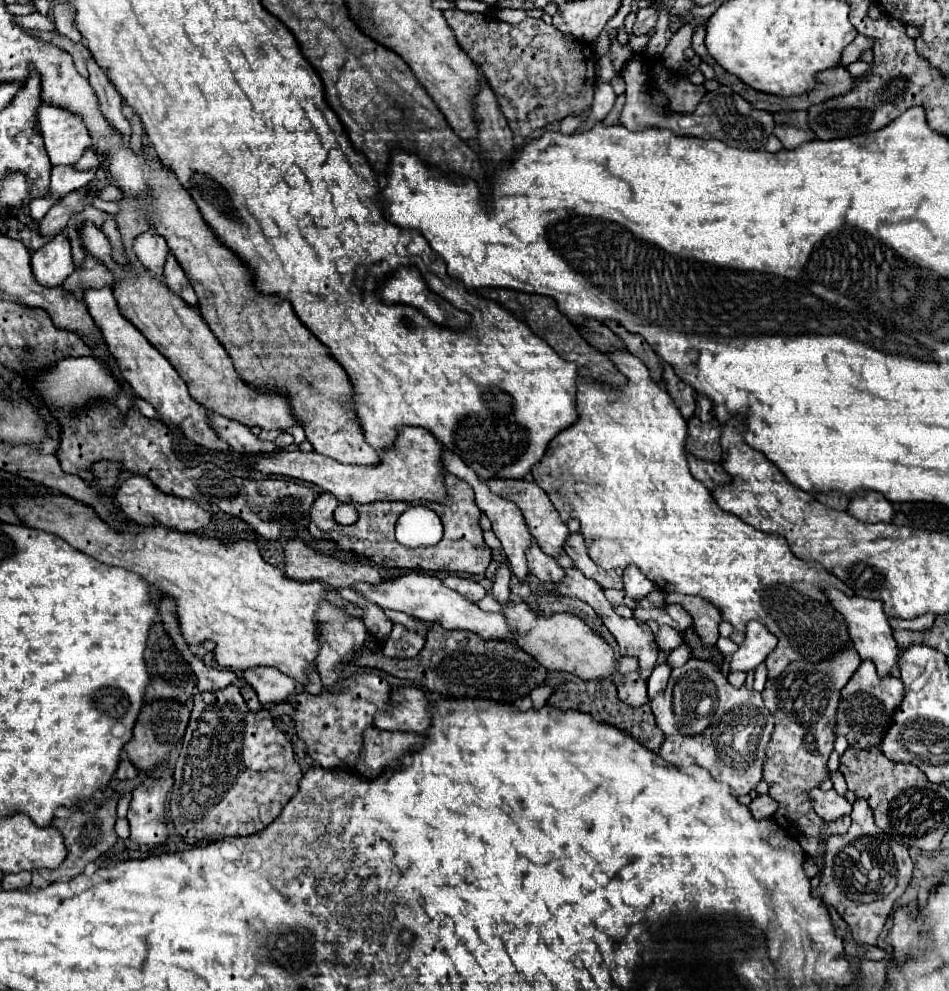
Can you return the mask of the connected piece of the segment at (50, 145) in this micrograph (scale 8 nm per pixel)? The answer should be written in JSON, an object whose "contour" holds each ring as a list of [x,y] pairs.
{"contour":[[[43,104],[37,112],[37,124],[45,140],[51,164],[75,164],[91,146],[91,136],[81,116]]]}

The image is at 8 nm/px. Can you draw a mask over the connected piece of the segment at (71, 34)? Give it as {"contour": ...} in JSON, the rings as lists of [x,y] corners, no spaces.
{"contour":[[[59,2],[59,4],[55,6],[57,32],[63,34],[63,36],[67,36],[67,38],[73,40],[73,42],[81,42],[81,34],[75,30],[71,16],[73,16],[73,12],[71,12],[71,8],[67,8],[67,4],[63,6],[63,2]]]}

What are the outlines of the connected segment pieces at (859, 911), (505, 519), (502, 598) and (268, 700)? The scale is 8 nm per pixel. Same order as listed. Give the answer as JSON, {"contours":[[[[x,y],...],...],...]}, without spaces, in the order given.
{"contours":[[[[813,788],[809,792],[809,798],[811,798],[815,812],[823,820],[831,822],[843,814],[851,814],[851,820],[853,820],[851,828],[845,834],[823,836],[823,844],[825,844],[823,860],[825,862],[823,862],[821,870],[813,860],[807,860],[807,864],[805,864],[807,872],[811,876],[821,874],[821,882],[813,890],[813,894],[821,896],[821,900],[825,904],[835,906],[839,916],[849,924],[853,940],[857,944],[875,944],[879,932],[885,926],[889,912],[893,910],[895,900],[901,898],[901,894],[905,892],[905,888],[911,882],[913,862],[909,858],[909,852],[905,846],[891,842],[889,836],[885,836],[885,832],[879,826],[875,826],[871,808],[863,798],[855,800],[853,812],[851,812],[851,804],[845,800],[845,796],[839,796],[835,790],[823,792],[821,788]]],[[[445,450],[443,456],[441,456],[441,460],[443,460],[445,470],[449,470],[449,472],[455,474],[457,478],[465,480],[465,482],[475,490],[475,502],[477,502],[477,506],[481,508],[481,512],[485,512],[487,518],[491,520],[493,532],[495,532],[495,536],[499,538],[499,542],[501,542],[501,546],[503,546],[503,552],[505,552],[505,556],[507,556],[507,562],[511,564],[513,574],[515,574],[517,578],[521,578],[521,580],[527,580],[529,568],[527,568],[527,562],[525,562],[525,552],[527,552],[525,548],[531,546],[529,542],[533,542],[533,536],[531,536],[527,524],[523,522],[523,514],[521,514],[521,510],[517,508],[517,504],[513,504],[513,502],[509,502],[509,500],[505,500],[505,498],[493,494],[493,492],[487,488],[487,484],[485,484],[461,458],[457,458],[457,454]]],[[[501,562],[501,566],[497,568],[497,574],[495,574],[495,582],[493,582],[493,596],[501,604],[509,602],[509,578],[511,578],[511,570],[509,570],[507,562]]],[[[249,668],[243,670],[243,678],[247,680],[247,684],[253,686],[263,706],[279,704],[295,690],[293,678],[281,674],[277,668]]]]}

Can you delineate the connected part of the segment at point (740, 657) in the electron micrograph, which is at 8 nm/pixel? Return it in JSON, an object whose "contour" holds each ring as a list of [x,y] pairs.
{"contour":[[[749,622],[745,640],[731,658],[731,670],[743,672],[755,670],[775,646],[777,646],[775,634],[771,634],[761,622]]]}

